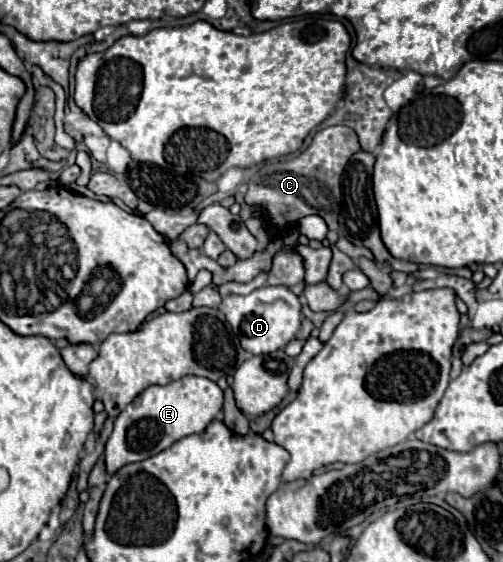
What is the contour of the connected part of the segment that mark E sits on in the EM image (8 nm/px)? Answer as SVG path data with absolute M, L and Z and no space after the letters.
M185 375L167 385L151 385L137 399L133 399L115 419L113 433L105 445L107 473L121 469L125 463L135 463L157 455L165 447L171 447L177 439L201 433L215 419L223 407L223 391L207 377Z

